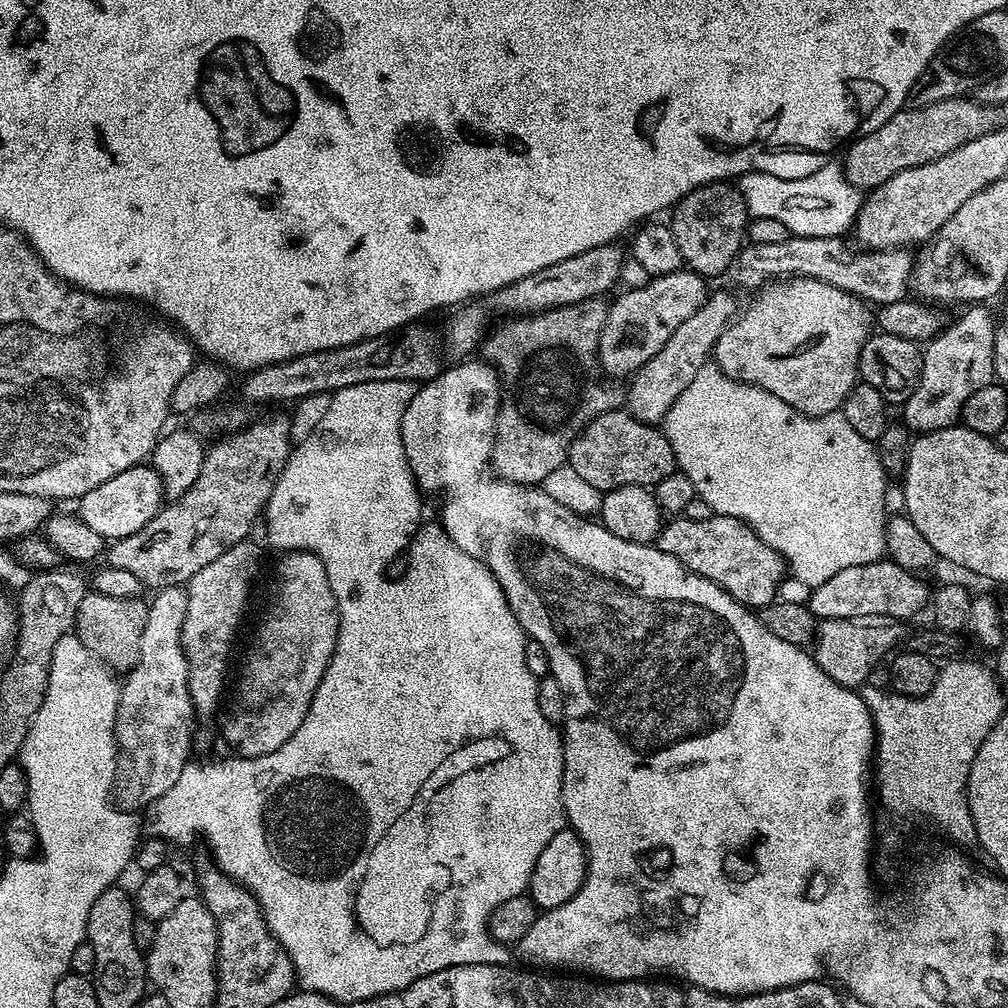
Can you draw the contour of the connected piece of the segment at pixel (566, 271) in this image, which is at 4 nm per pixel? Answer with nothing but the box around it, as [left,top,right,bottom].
[493,243,626,317]

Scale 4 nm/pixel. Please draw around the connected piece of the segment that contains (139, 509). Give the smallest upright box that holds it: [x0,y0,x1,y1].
[78,463,165,542]

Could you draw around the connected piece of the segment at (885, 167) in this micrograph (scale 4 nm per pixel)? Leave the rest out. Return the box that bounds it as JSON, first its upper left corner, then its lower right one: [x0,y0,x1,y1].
[842,95,1007,190]

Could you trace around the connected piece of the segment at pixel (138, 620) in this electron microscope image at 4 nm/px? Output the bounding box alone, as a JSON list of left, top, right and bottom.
[74,591,148,673]

